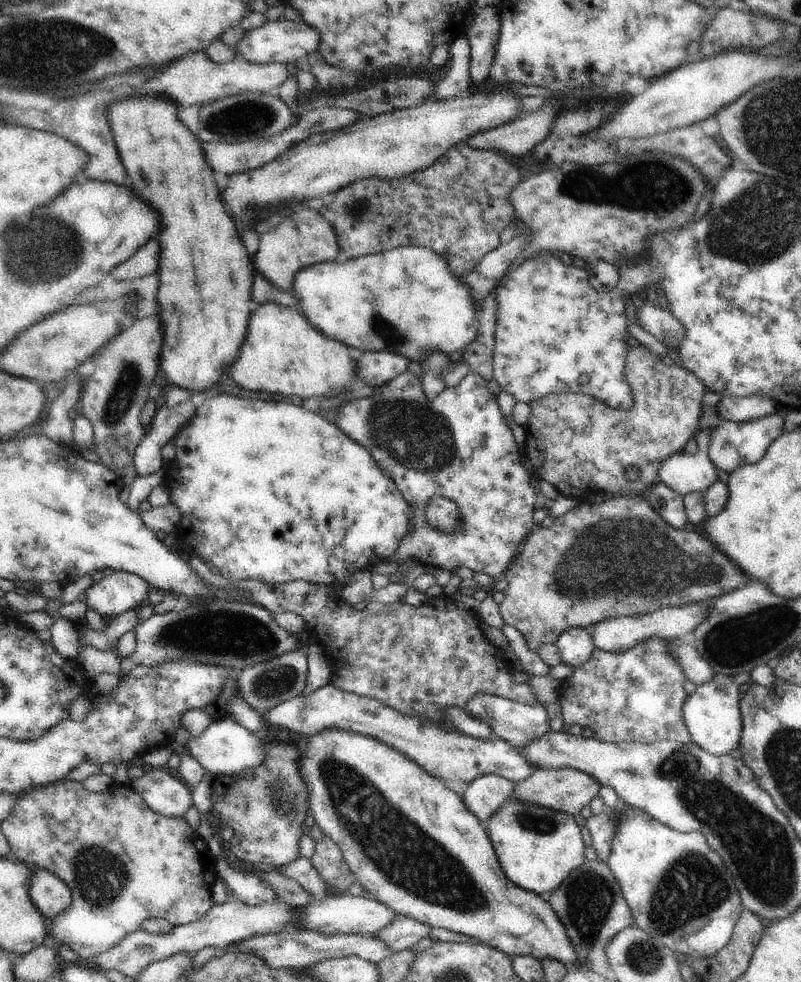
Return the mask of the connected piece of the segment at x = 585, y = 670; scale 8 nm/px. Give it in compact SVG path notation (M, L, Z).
M654 636L622 654L595 648L588 662L564 681L559 698L564 729L580 724L592 728L595 739L613 743L654 744L661 740L690 743L692 737L682 718L687 678L666 646L667 640Z

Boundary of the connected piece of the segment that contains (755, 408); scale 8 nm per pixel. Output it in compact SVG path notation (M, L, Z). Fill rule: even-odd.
M764 394L746 397L728 396L717 404L717 414L723 421L729 420L740 424L770 416L778 408L777 402Z

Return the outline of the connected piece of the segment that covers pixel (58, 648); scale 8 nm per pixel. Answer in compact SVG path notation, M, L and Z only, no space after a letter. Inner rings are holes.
M57 617L56 624L50 628L50 632L50 647L59 654L60 659L76 660L83 650L80 648L80 636L77 625L64 620L62 617Z

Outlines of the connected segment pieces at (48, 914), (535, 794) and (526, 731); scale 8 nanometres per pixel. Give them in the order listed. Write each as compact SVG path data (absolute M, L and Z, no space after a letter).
M34 864L28 865L34 872L30 878L28 894L34 906L40 910L44 917L54 920L62 912L70 908L72 904L72 893L68 885L46 868L36 867Z
M573 768L537 770L526 780L517 783L514 792L512 792L512 800L522 800L528 804L546 806L546 808L574 816L574 814L580 814L582 808L588 806L598 796L600 785L594 776Z
M478 692L476 696L472 696L470 702L466 702L466 711L471 718L487 724L492 730L493 737L505 740L518 748L528 746L530 742L538 740L540 736L544 736L548 730L551 730L550 719L548 719L545 707L523 705L508 698L484 694L484 692Z

